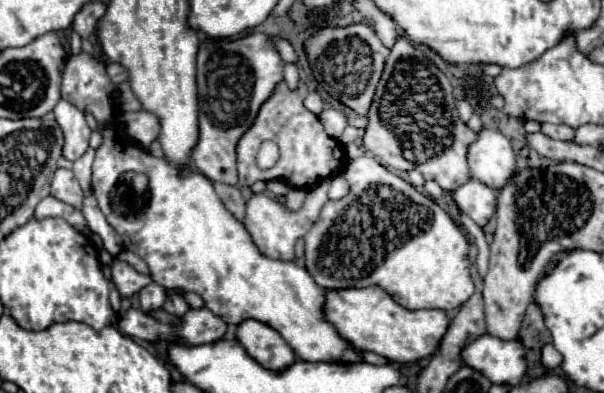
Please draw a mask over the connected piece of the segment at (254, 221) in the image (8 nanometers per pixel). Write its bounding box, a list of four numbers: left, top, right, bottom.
[243,179,331,259]

